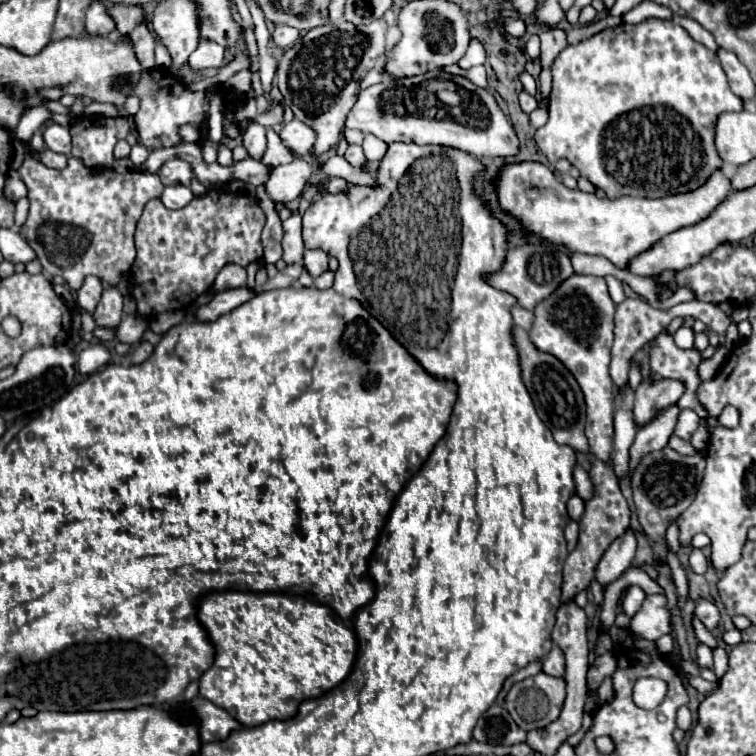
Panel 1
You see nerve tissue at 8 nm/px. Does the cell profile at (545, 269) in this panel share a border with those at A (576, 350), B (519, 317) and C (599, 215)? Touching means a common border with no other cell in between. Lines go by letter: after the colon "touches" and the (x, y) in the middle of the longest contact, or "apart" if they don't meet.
A: touches (554, 291)
B: touches (525, 308)
C: touches (554, 243)

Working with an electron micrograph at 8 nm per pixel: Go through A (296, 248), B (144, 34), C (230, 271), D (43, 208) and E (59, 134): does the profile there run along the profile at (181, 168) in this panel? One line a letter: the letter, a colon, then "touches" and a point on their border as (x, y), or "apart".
A: apart
B: apart
C: apart
D: touches (160, 180)
E: apart

